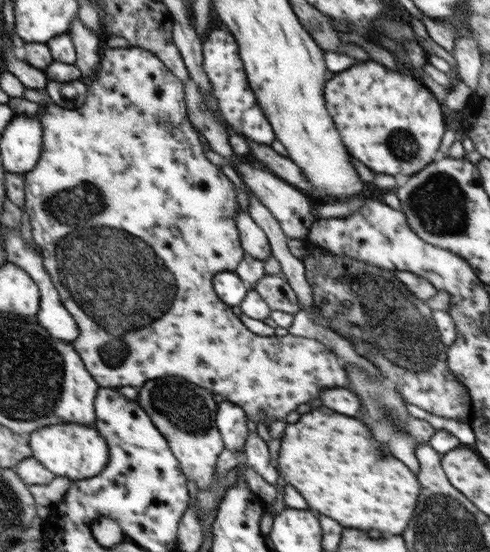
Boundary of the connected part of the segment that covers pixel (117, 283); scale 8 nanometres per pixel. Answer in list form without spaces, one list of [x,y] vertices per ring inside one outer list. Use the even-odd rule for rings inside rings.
[[[140,47],[108,48],[101,53],[100,66],[90,86],[86,100],[73,112],[60,111],[54,103],[43,107],[39,121],[43,130],[43,148],[37,165],[23,174],[25,180],[25,211],[30,219],[32,238],[41,252],[43,265],[57,288],[62,302],[74,300],[86,316],[100,324],[110,340],[100,348],[94,366],[88,372],[100,386],[142,386],[148,380],[166,376],[182,377],[189,384],[219,394],[245,411],[247,419],[269,427],[271,422],[290,420],[292,410],[312,398],[318,398],[322,388],[342,386],[348,388],[348,373],[344,364],[318,339],[294,336],[259,336],[252,333],[232,311],[232,307],[220,300],[213,287],[215,274],[232,272],[245,257],[237,227],[239,198],[233,182],[204,155],[200,133],[189,121],[185,105],[185,87],[182,82],[153,52]]]

